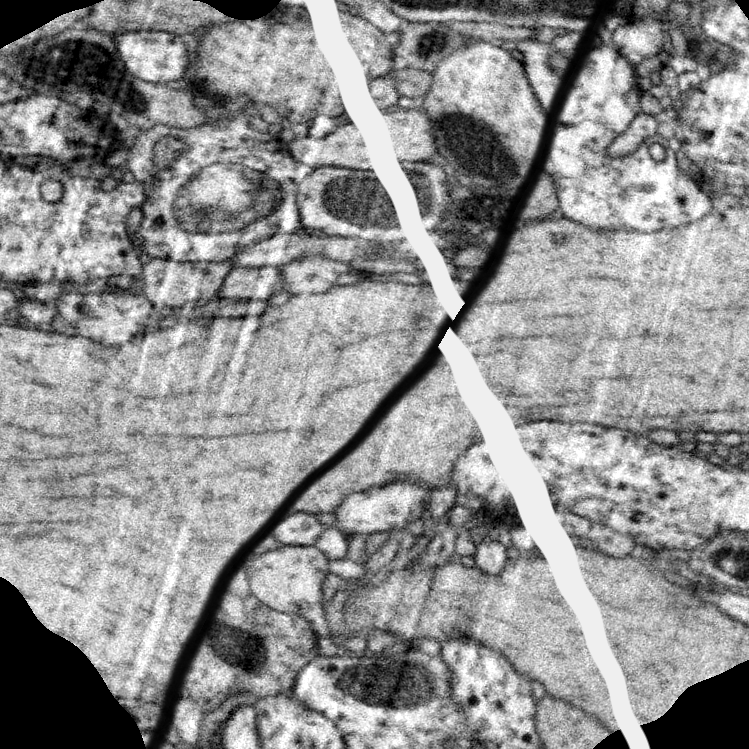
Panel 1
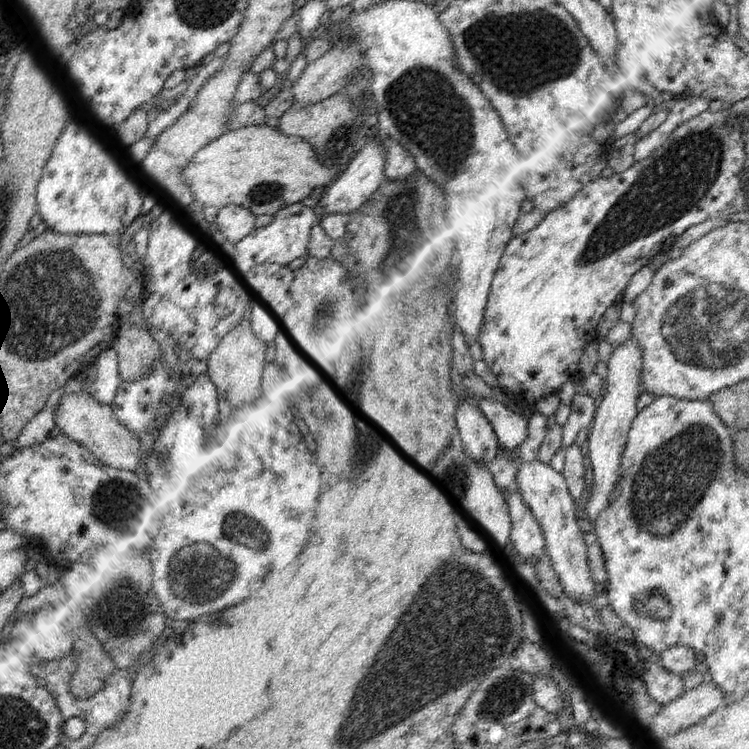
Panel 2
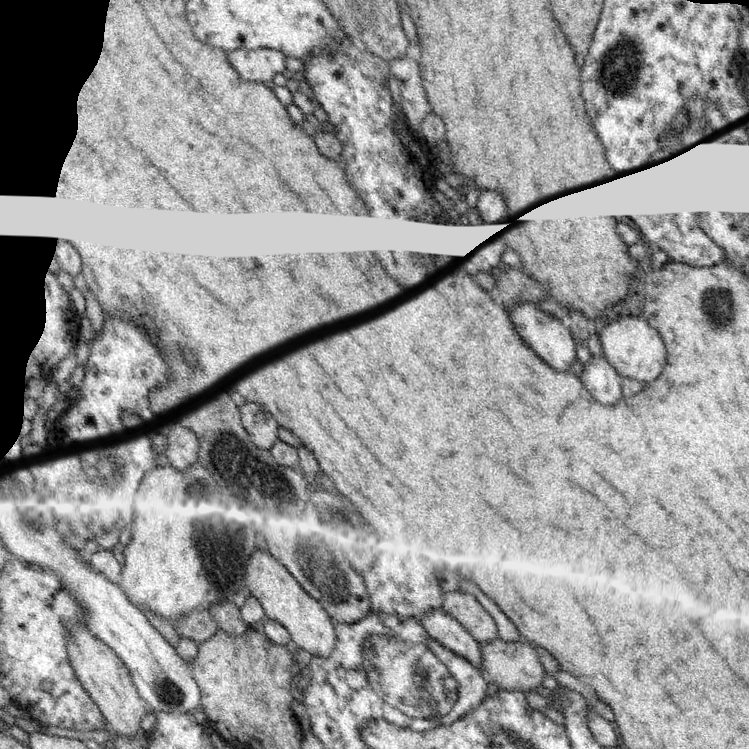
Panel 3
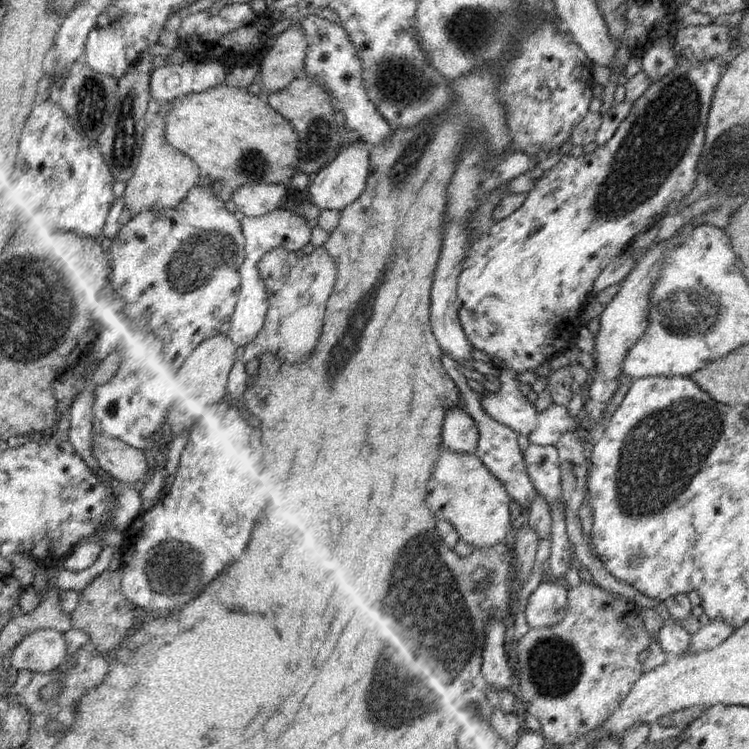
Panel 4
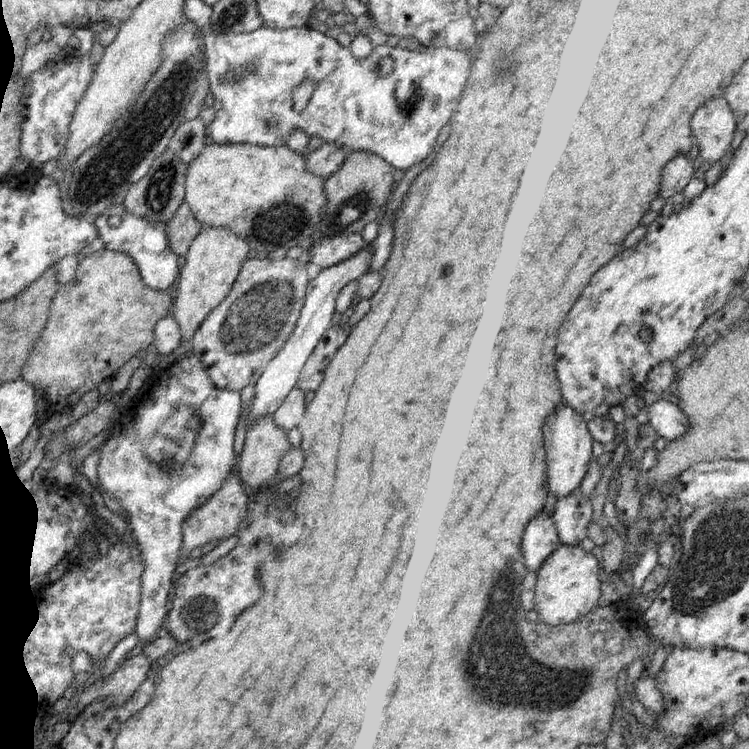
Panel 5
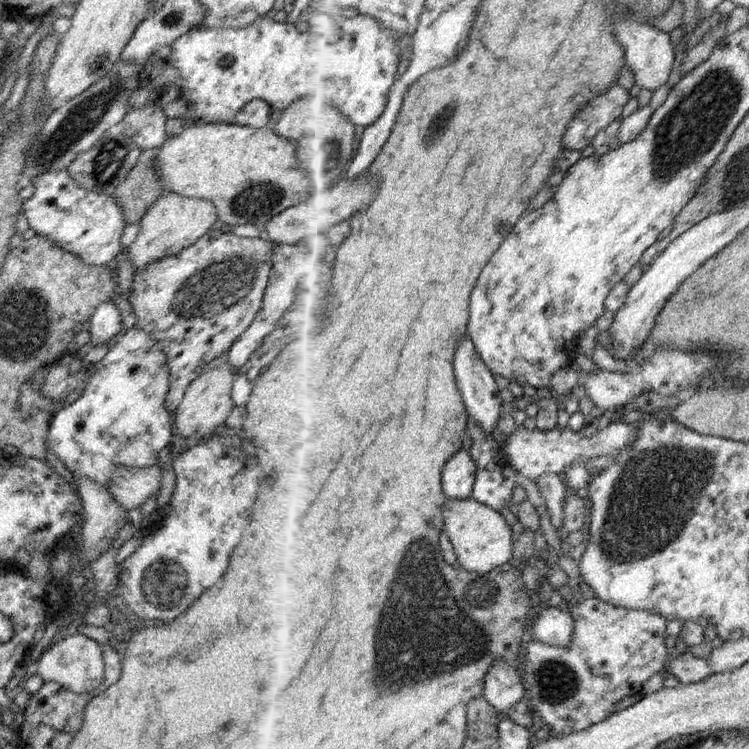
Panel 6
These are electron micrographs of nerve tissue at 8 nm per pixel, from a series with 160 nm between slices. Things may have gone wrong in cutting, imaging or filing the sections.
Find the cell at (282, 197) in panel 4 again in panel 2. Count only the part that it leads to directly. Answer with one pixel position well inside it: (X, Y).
(236, 222)

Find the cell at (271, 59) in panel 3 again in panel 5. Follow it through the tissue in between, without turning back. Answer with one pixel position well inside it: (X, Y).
(714, 126)

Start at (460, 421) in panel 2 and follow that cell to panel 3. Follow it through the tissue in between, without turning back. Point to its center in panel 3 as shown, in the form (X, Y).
(602, 379)

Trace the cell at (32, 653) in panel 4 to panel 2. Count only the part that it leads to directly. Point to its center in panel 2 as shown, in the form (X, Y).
(47, 641)

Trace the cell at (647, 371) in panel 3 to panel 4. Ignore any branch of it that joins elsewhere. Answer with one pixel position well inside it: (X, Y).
(462, 491)

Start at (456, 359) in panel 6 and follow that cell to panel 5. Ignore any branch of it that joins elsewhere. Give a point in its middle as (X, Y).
(569, 446)

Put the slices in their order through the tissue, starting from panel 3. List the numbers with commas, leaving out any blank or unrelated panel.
3, 1, 5, 6, 4, 2

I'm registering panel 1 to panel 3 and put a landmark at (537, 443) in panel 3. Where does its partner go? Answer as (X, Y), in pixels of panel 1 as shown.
(310, 460)

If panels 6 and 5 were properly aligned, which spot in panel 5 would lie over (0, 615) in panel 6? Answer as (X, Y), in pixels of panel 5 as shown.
(42, 641)

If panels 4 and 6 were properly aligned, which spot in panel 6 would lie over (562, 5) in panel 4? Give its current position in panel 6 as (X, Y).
(586, 0)

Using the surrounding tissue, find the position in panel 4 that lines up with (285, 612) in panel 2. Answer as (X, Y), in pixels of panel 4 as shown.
(286, 598)

